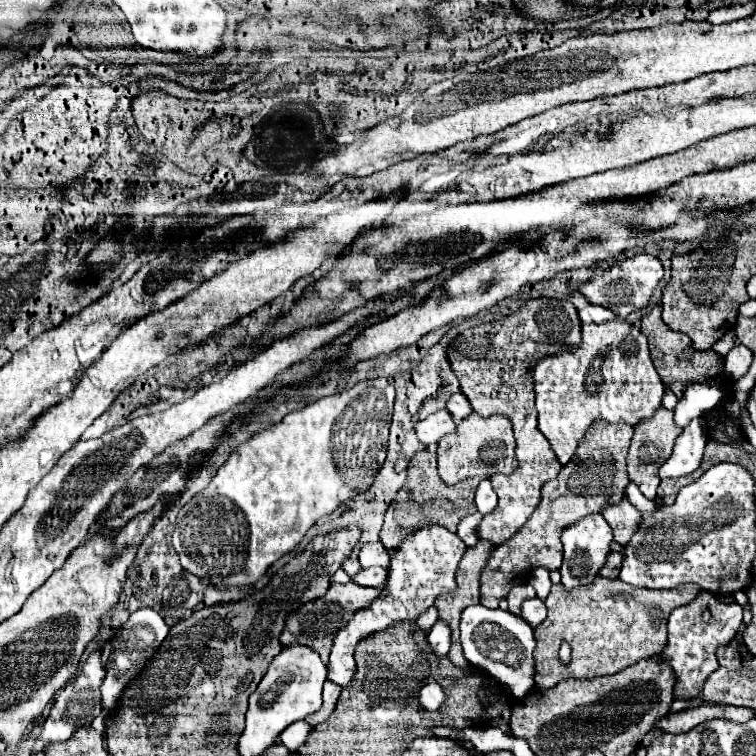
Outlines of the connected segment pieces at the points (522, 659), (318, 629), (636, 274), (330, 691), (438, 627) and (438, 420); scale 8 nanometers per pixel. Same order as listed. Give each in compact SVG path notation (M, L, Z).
M471 605L461 615L461 643L465 659L487 671L499 685L507 687L515 699L525 699L535 687L535 665L533 651L537 649L533 627L511 611L487 609L485 605Z
M353 581L331 583L331 587L327 589L327 593L321 599L311 601L309 605L303 605L301 609L297 609L297 613L291 613L287 627L281 635L283 647L289 647L293 643L295 645L307 645L321 655L321 661L325 665L329 665L329 653L331 653L333 639L339 633L339 629L343 629L345 623L349 623L353 619L353 613L369 607L377 597L381 597L381 589L375 589L375 587L361 587Z
M635 255L631 259L623 259L617 265L613 265L605 275L601 277L593 277L591 281L581 285L581 293L589 299L589 303L593 305L601 305L611 309L617 317L627 317L635 311L641 311L649 305L651 295L655 291L655 287L659 285L659 281L663 279L663 265L657 257L653 255Z
M325 681L325 685L323 685L323 705L321 705L321 709L319 709L317 713L309 715L305 721L309 721L311 725L313 725L313 721L325 721L325 719L329 717L329 713L331 713L331 711L335 709L335 705L337 705L339 693L341 693L341 687L339 687L337 683Z
M437 621L435 627L431 629L431 633L427 635L427 643L429 643L429 647L433 649L435 655L449 653L449 645L451 645L451 641L449 641L449 627L445 623Z
M443 409L443 411L437 411L437 413L429 415L427 419L419 421L415 425L415 431L417 431L417 437L421 439L421 443L433 445L433 443L439 443L443 437L455 433L457 431L457 423L453 421L451 413L447 413Z

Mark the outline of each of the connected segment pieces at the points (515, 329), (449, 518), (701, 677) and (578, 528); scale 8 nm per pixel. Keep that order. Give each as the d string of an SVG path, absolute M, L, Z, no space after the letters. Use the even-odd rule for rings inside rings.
M549 297L529 299L527 305L521 307L517 313L513 313L509 317L499 317L491 323L481 323L473 329L467 329L449 345L451 367L453 367L455 375L459 377L461 391L469 397L469 401L473 405L473 411L479 413L479 415L485 415L485 417L495 415L495 413L505 415L513 423L513 433L515 433L515 441L517 441L515 455L517 455L519 467L511 475L501 475L503 479L491 479L493 489L499 497L499 503L497 503L497 509L493 509L491 515L483 517L483 521L479 525L479 537L493 541L493 545L505 543L517 529L521 529L525 525L529 515L539 505L543 483L555 479L557 473L563 467L557 461L549 441L545 441L543 433L537 429L535 399L533 399L533 393L535 393L533 391L533 387L535 387L533 385L533 369L541 361L541 357L547 357L551 353L557 353L557 355L563 353L565 345L567 345L567 351L581 345L581 319L579 319L579 313L577 313L577 309L571 301L567 301L567 299L549 299Z
M419 451L411 461L407 469L407 479L405 485L397 491L395 499L391 501L387 513L385 513L385 523L381 529L381 543L385 545L387 551L393 551L401 545L405 537L409 537L413 531L437 523L449 531L457 531L457 525L463 517L475 513L475 491L479 485L479 477L471 477L461 481L459 485L445 485L437 473L437 457L435 453L429 451Z
M701 591L691 603L677 607L669 615L667 645L655 657L673 669L675 699L693 699L701 693L707 677L717 669L717 649L729 645L741 627L743 607L739 603L725 603L711 591Z
M591 515L591 517L583 517L581 521L573 523L569 529L563 531L561 535L563 541L563 567L559 569L561 573L561 583L565 589L575 589L581 585L591 585L599 571L603 569L607 555L611 553L611 543L613 543L613 531L609 527L609 523L603 519L603 515Z

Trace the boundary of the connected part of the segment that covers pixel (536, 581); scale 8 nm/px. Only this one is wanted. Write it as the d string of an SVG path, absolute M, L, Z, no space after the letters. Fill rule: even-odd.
M537 567L537 569L533 571L529 583L535 587L539 599L547 599L549 591L551 591L551 579L549 579L549 571L547 571L545 567Z

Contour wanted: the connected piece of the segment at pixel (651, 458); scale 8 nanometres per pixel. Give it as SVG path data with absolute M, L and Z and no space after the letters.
M665 407L657 409L657 413L649 421L641 421L639 425L635 425L635 435L631 439L631 447L629 447L629 455L627 455L627 469L629 469L629 479L641 489L641 493L647 499L657 497L657 487L661 483L661 479L657 477L657 471L671 457L675 439L679 435L681 435L681 427L675 425L673 411L669 411Z

